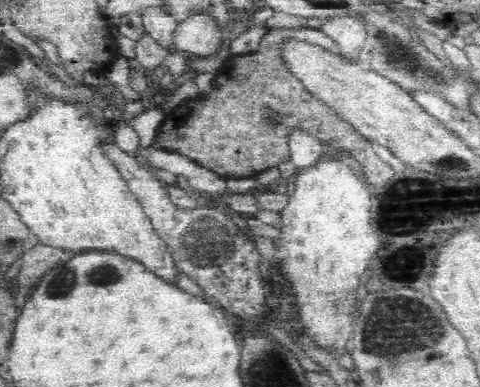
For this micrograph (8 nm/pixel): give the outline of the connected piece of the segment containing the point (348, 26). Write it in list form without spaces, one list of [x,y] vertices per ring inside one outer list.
[[[340,17],[323,21],[319,30],[337,45],[340,57],[356,64],[360,51],[366,47],[366,32],[359,19]]]

